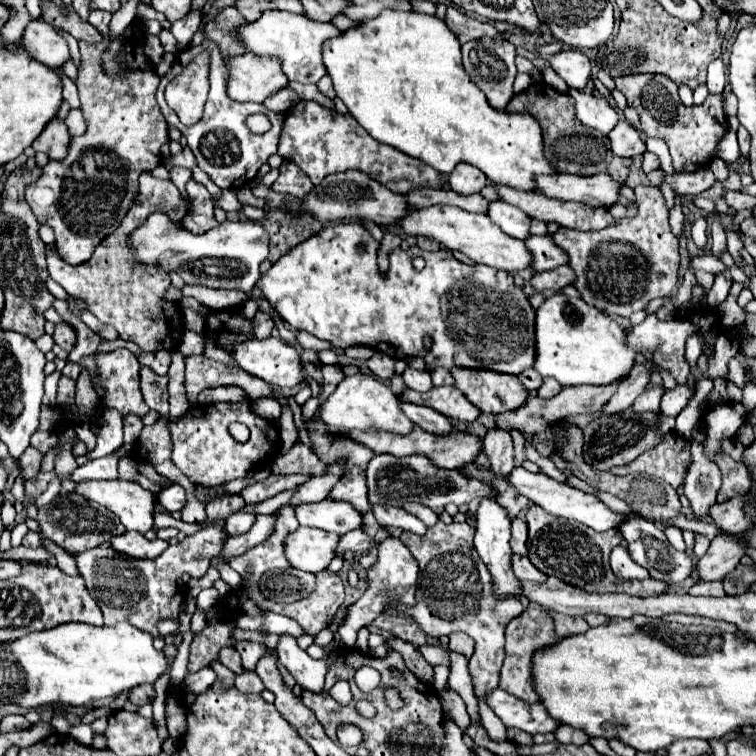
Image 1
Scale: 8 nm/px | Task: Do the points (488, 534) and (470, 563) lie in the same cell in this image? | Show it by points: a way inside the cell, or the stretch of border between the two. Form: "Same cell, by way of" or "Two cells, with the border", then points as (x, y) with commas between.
Two cells, with the border (475, 528), (474, 548), (482, 562), (488, 567), (488, 572), (492, 575), (494, 596), (501, 599), (512, 597), (522, 600)

